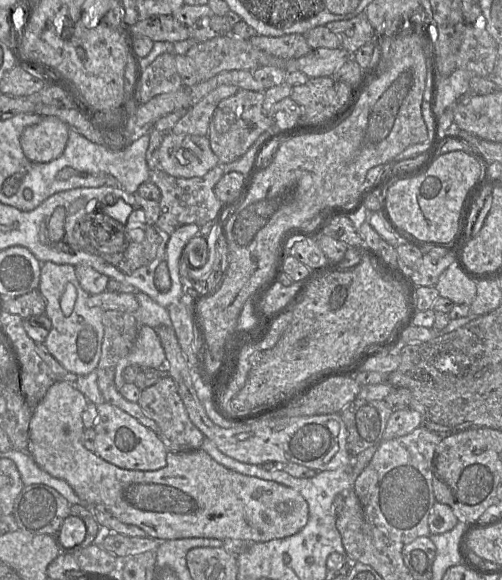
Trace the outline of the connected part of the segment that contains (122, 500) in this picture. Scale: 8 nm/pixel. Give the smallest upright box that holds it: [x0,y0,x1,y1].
[27,381,309,542]

